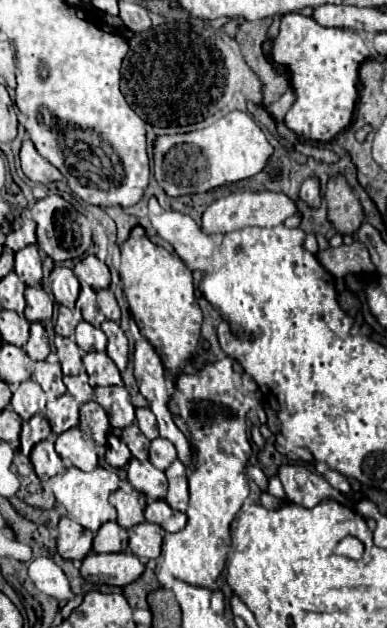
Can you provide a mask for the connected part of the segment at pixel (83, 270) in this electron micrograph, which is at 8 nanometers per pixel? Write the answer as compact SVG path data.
M87 256L81 262L75 264L73 268L75 276L79 278L81 284L93 286L93 290L101 290L101 288L109 288L111 284L111 276L109 276L109 268L105 262L101 262L97 256Z

